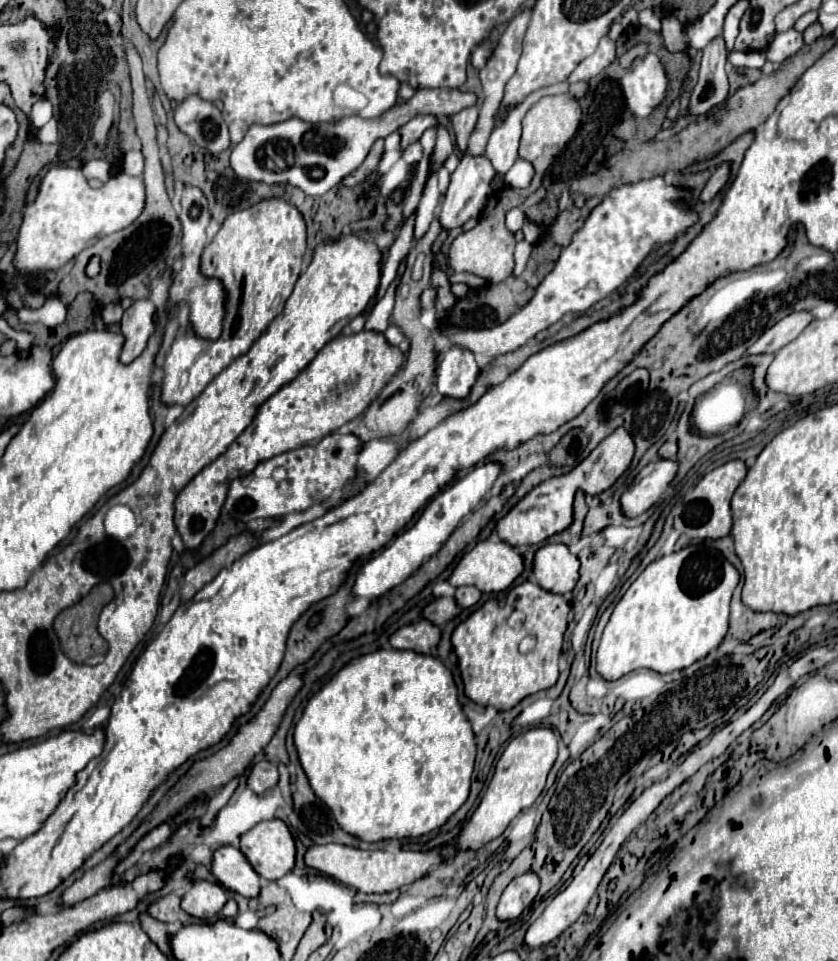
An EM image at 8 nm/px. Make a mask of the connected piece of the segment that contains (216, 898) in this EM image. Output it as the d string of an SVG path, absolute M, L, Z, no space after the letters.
M194 881L192 889L182 897L182 909L198 919L216 917L226 905L228 897L218 883Z

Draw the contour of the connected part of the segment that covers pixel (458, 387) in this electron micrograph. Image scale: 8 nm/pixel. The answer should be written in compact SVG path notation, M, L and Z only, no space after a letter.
M450 347L436 365L436 389L444 397L466 399L480 375L480 367L472 351Z

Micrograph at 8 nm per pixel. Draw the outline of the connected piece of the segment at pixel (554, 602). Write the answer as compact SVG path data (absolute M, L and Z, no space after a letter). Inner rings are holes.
M533 575L526 583L508 591L504 605L498 605L496 599L488 599L452 633L466 695L480 705L492 705L498 711L506 711L516 707L524 697L554 687L558 681L558 661L568 629L568 615L570 603L562 595L542 589ZM516 609L524 613L520 631L514 631L508 625L508 617ZM526 635L536 637L536 647L524 655L518 651L518 645Z

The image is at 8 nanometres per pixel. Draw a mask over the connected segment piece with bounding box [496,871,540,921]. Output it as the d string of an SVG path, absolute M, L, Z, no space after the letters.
M524 873L518 875L516 879L510 881L510 885L504 889L500 903L498 903L498 919L516 919L538 895L540 889L540 879L536 873Z

